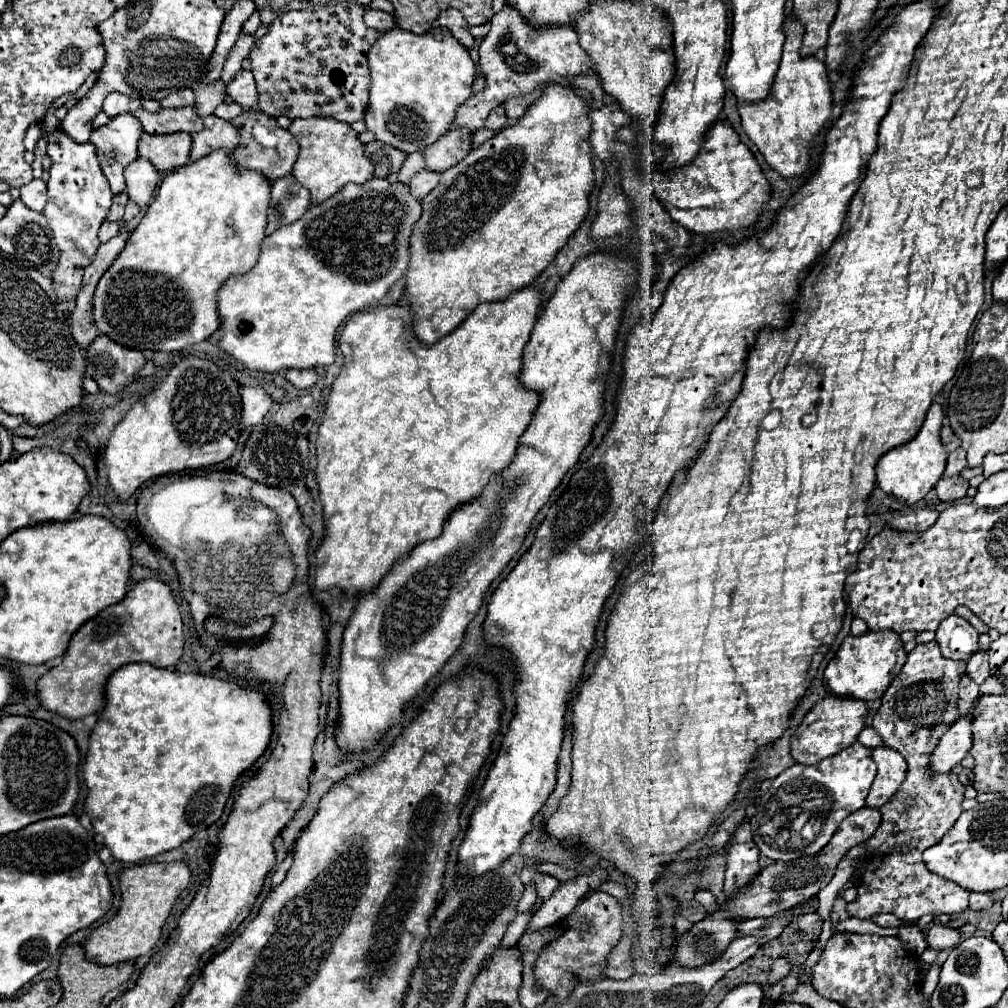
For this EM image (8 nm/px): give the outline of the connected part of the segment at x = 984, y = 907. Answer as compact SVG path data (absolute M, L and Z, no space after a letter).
M972 892L972 894L970 894L970 910L988 912L988 910L992 910L994 904L996 904L996 902L994 902L992 894L988 894L988 892Z

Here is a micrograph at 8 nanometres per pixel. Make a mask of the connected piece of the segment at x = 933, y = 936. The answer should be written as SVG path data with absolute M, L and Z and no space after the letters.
M934 924L930 930L928 930L928 948L932 950L942 950L942 948L948 948L948 946L956 946L956 942L960 940L960 932L950 928L950 926L942 926L942 924Z

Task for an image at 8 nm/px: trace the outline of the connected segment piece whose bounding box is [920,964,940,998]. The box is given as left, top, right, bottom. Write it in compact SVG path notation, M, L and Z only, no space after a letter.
M934 964L934 966L930 966L930 970L928 970L928 974L924 976L924 982L922 982L922 988L920 988L920 992L928 998L932 992L934 992L934 988L936 988L936 982L938 982L938 974L940 974L940 966L938 964Z

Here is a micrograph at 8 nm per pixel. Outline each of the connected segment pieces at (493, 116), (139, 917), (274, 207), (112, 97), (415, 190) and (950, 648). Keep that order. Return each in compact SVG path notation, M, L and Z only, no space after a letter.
M498 106L496 110L492 110L490 116L486 118L486 124L484 124L484 128L490 128L490 130L494 130L494 132L500 132L500 130L506 128L506 126L508 126L508 118L506 118L502 106Z
M146 862L132 868L126 868L120 874L120 908L112 920L98 926L90 938L84 942L84 956L90 962L110 966L124 960L136 960L138 956L148 954L160 940L162 926L170 914L174 900L188 886L190 870L184 862Z
M292 174L276 180L272 184L272 198L268 206L268 226L266 236L270 236L274 230L294 224L298 218L304 216L308 210L308 190L292 178Z
M110 92L102 104L102 110L108 114L108 116L118 116L118 114L124 114L124 112L134 112L138 110L142 104L140 100L136 98L130 98L126 94L118 94L118 92Z
M420 170L418 174L414 174L414 176L412 176L412 180L410 180L406 186L408 186L408 190L410 190L410 194L412 194L414 198L422 200L422 198L424 198L424 196L426 196L434 186L436 186L438 178L440 178L440 174L438 174L438 172Z
M948 616L938 626L936 640L952 660L968 660L978 650L978 632L960 616Z

